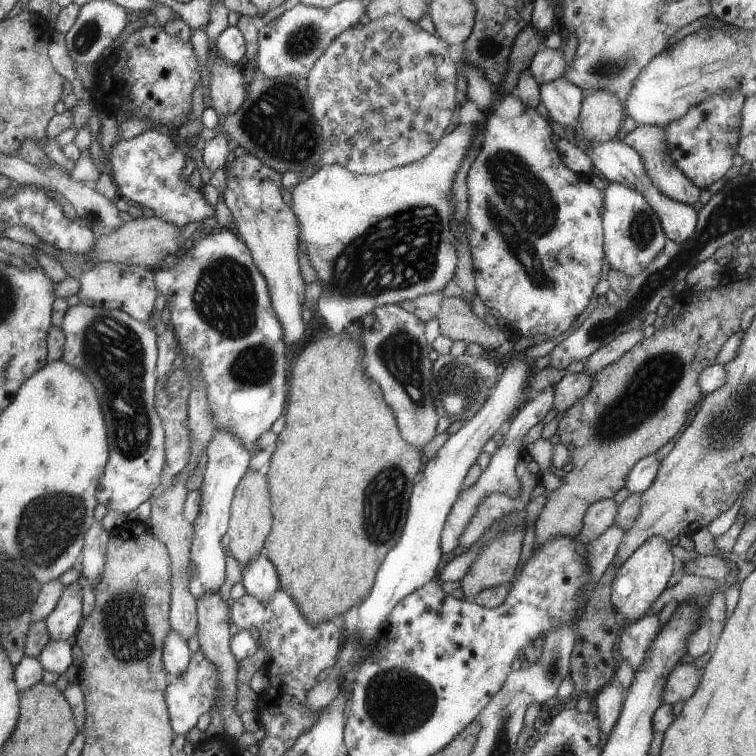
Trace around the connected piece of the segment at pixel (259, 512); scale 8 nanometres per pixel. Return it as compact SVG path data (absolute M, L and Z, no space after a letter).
M265 469L246 471L241 482L235 487L226 528L226 533L229 535L228 549L235 560L242 565L241 570L252 556L263 551L266 534L272 526L271 496Z

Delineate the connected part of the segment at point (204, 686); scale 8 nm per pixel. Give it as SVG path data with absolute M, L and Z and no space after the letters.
M201 650L190 653L190 662L186 671L173 678L165 692L171 728L176 735L185 735L195 726L197 718L214 706L219 686L216 666L211 660Z

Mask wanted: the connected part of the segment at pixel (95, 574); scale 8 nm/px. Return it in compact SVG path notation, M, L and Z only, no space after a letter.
M95 521L87 531L85 544L81 555L81 572L87 582L93 587L101 578L104 556L110 533L99 521Z

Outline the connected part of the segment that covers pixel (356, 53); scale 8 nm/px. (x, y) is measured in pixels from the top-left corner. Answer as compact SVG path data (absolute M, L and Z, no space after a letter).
M385 15L371 20L365 26L357 24L347 31L343 31L323 51L322 56L310 68L310 72L305 78L306 91L310 96L310 107L313 116L317 119L321 129L324 147L333 154L335 163L343 165L343 168L359 175L374 175L422 159L434 148L438 140L445 134L444 130L450 123L453 108L455 108L455 80L457 80L457 68L451 62L445 46L439 44L439 39L435 38L435 34L431 35L423 31L417 23L409 19L395 15Z

